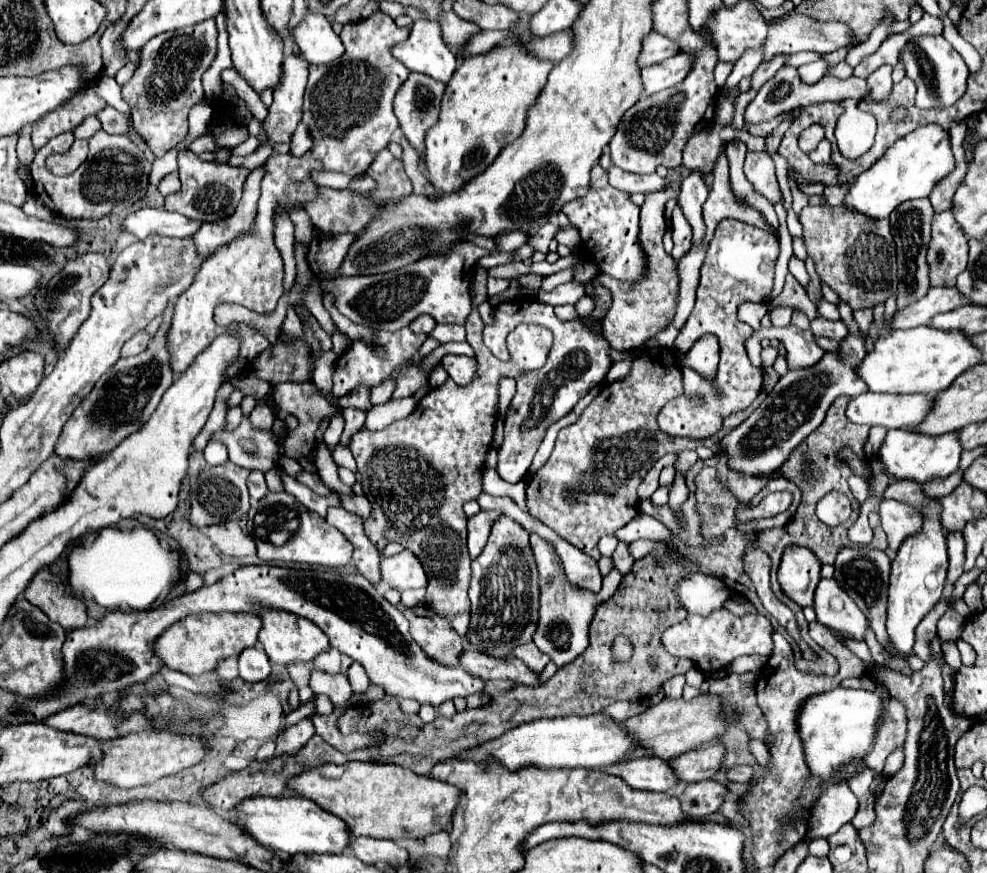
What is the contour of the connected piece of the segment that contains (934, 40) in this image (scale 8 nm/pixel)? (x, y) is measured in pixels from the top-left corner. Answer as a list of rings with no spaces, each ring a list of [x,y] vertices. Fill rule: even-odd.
[[[915,36],[911,38],[901,54],[899,62],[905,66],[907,78],[917,84],[917,106],[919,108],[947,108],[957,102],[965,92],[965,82],[969,68],[963,58],[953,50],[953,46],[941,36]]]

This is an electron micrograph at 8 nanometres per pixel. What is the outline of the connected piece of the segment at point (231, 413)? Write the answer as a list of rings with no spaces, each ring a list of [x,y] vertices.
[[[240,405],[234,406],[233,408],[229,409],[227,416],[226,416],[226,425],[224,427],[224,431],[231,432],[236,429],[241,420],[243,414],[240,408]]]

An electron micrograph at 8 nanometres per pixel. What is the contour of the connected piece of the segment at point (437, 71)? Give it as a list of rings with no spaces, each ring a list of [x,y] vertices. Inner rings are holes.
[[[417,22],[411,28],[409,38],[397,44],[391,52],[411,72],[427,74],[443,84],[447,84],[457,70],[457,60],[441,40],[439,28],[429,22]]]

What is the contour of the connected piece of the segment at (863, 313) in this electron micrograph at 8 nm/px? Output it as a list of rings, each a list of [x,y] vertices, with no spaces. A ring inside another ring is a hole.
[[[855,310],[855,320],[863,332],[871,332],[871,324],[873,324],[873,312],[871,310]]]

